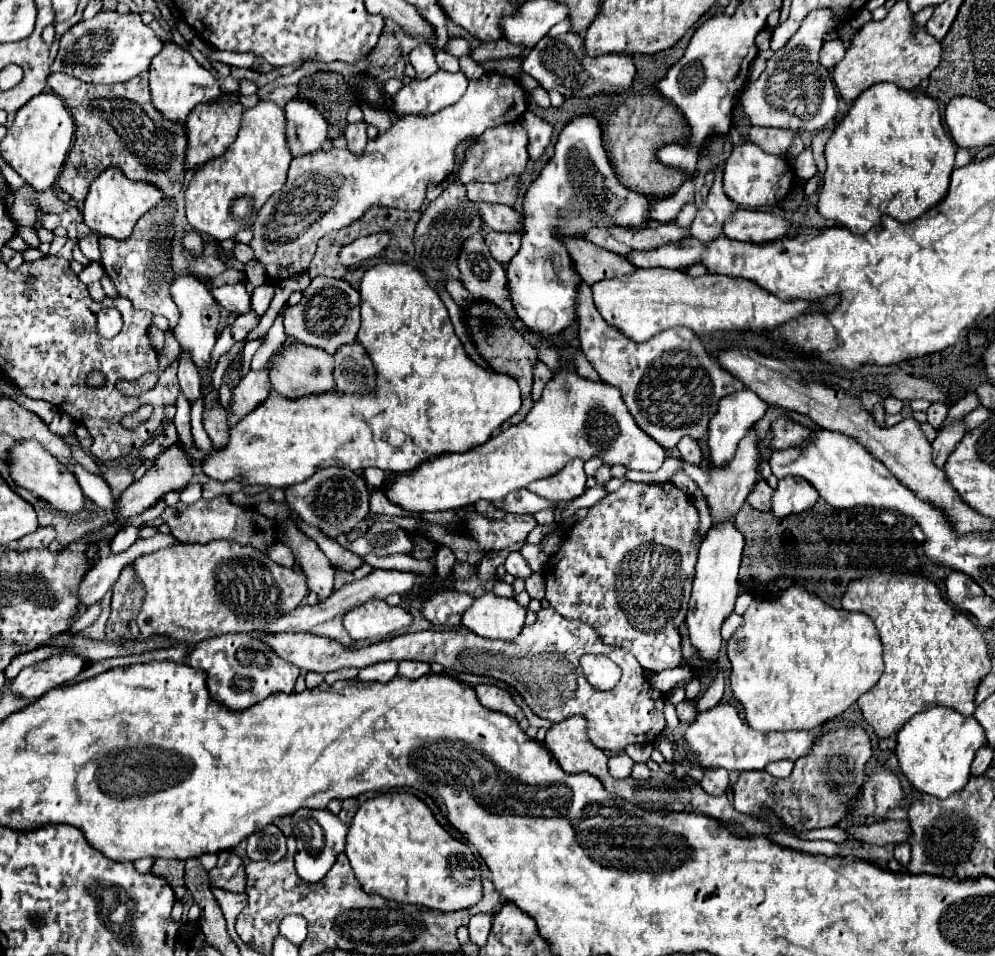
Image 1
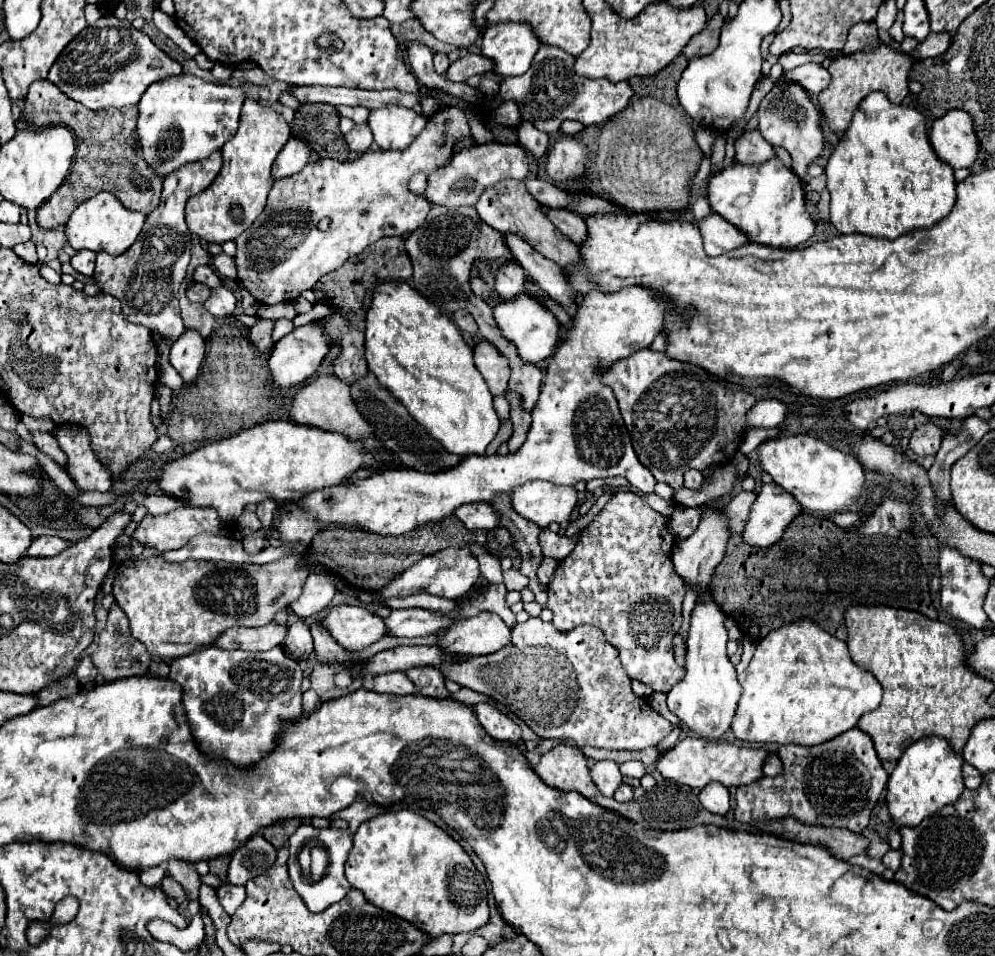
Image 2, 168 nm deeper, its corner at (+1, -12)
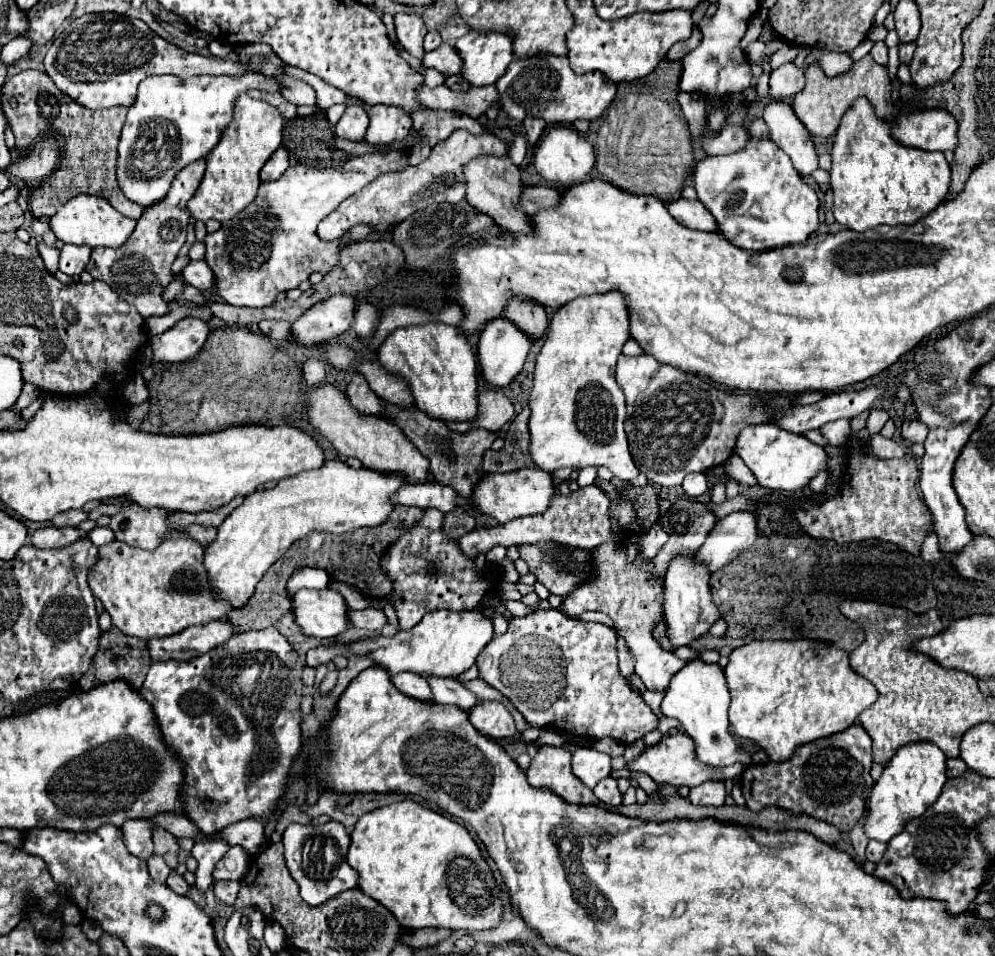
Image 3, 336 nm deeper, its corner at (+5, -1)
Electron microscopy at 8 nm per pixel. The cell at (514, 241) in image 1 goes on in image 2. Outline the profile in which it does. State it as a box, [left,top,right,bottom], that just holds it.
[496,263,526,301]

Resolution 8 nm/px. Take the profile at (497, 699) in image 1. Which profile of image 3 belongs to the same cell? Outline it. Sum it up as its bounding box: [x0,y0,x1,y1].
[470,700,516,738]

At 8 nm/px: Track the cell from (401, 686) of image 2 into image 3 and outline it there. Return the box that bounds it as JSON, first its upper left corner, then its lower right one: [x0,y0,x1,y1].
[390,672,432,700]

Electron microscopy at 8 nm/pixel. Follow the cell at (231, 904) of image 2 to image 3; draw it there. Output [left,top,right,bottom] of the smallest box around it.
[214,880,240,906]

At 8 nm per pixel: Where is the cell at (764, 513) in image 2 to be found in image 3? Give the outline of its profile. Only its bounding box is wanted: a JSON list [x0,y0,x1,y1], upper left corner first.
[698,512,758,572]

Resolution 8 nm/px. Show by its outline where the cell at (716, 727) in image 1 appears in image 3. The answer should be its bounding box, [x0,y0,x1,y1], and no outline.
[628,732,746,786]

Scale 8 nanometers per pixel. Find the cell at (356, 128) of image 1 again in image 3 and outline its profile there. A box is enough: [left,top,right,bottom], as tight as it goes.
[334,104,368,142]

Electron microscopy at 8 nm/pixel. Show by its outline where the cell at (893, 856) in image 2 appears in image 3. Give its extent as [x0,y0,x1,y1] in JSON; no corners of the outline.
[866,840,888,862]

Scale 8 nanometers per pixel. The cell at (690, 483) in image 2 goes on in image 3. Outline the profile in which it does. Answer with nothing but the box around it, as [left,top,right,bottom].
[682,474,708,498]

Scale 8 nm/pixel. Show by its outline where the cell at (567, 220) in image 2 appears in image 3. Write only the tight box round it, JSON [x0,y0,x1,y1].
[522,186,562,216]

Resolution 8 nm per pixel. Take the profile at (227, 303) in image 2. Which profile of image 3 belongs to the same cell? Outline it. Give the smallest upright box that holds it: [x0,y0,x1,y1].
[182,262,214,290]

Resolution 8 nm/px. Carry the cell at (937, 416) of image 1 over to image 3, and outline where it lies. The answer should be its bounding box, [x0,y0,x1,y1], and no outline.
[902,420,928,442]

